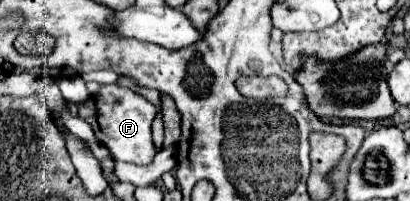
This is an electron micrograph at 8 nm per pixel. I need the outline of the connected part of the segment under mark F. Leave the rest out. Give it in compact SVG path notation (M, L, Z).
M118 81L110 85L100 85L100 91L90 95L84 103L76 105L78 117L90 123L96 139L104 145L116 161L126 161L134 165L150 165L157 154L152 141L150 125L156 117L156 107L132 91L130 87L122 87Z

